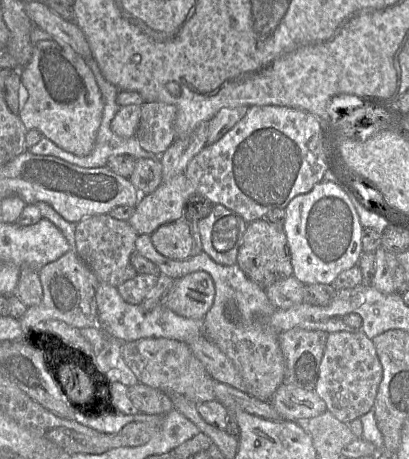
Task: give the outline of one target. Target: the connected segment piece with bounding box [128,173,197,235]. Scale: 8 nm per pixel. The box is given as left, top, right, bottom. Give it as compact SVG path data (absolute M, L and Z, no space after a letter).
M185 173L176 175L170 180L162 182L153 193L142 195L128 222L138 235L152 234L161 225L183 219L184 205L193 194L197 193Z

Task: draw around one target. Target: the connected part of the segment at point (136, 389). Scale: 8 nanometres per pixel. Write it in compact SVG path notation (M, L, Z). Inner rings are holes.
M142 383L128 387L128 397L145 414L166 414L174 408L167 394Z

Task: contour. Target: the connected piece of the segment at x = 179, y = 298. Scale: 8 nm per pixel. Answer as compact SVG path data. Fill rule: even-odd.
M196 271L175 279L165 306L179 316L200 320L211 308L214 295L211 276L207 272Z

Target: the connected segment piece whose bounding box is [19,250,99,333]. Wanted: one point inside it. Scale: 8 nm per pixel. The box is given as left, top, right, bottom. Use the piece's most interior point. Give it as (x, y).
(69, 286)

